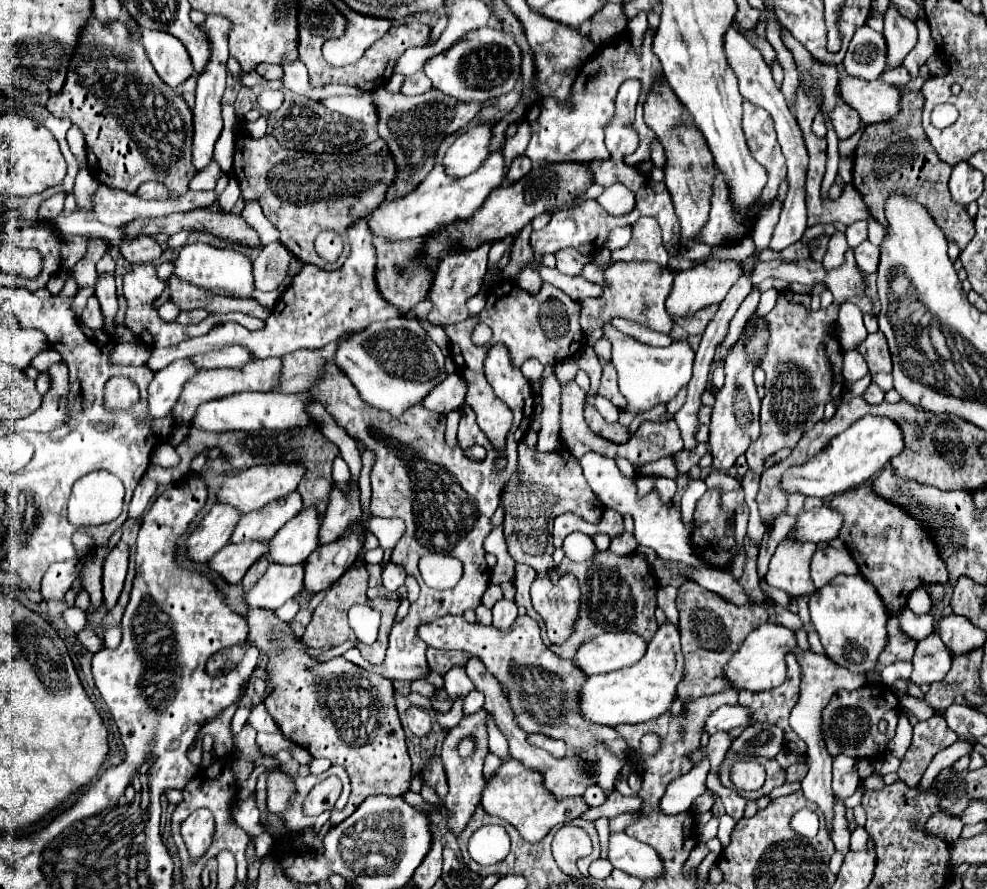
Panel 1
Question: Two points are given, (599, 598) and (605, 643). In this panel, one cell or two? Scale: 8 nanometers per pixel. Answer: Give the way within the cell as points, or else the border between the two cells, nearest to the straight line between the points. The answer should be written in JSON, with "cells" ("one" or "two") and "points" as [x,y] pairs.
{"cells":"two","points":[[572,660],[577,654],[577,649],[581,643],[594,639],[597,635],[602,635],[603,633],[633,632],[648,642]]}

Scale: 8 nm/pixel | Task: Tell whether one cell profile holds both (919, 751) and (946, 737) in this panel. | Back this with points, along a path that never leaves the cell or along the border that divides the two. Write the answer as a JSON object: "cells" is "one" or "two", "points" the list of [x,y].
{"cells":"one","points":[[934,749]]}

